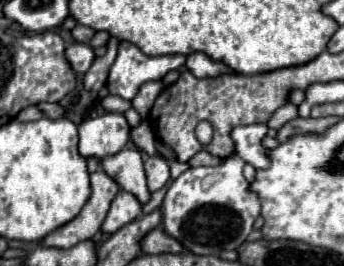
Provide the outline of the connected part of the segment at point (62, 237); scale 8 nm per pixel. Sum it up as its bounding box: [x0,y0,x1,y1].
[41,171,119,249]

